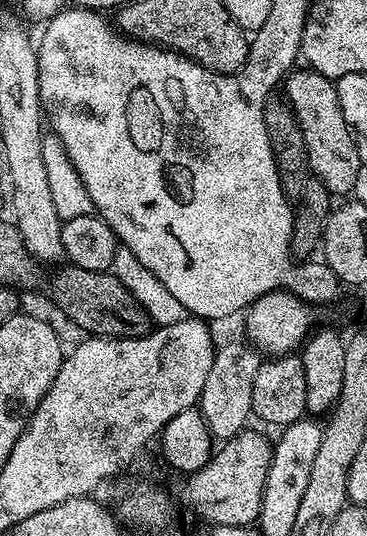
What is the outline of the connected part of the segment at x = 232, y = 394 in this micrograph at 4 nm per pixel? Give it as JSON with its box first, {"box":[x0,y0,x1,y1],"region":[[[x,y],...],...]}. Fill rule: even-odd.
{"box":[197,342,261,440],"region":[[[231,342],[228,346],[220,345],[216,349],[213,368],[209,368],[205,388],[197,403],[198,410],[205,416],[207,427],[219,440],[226,440],[232,438],[234,434],[238,434],[248,425],[247,418],[252,417],[253,376],[257,376],[261,358],[250,345],[240,342]]]}

